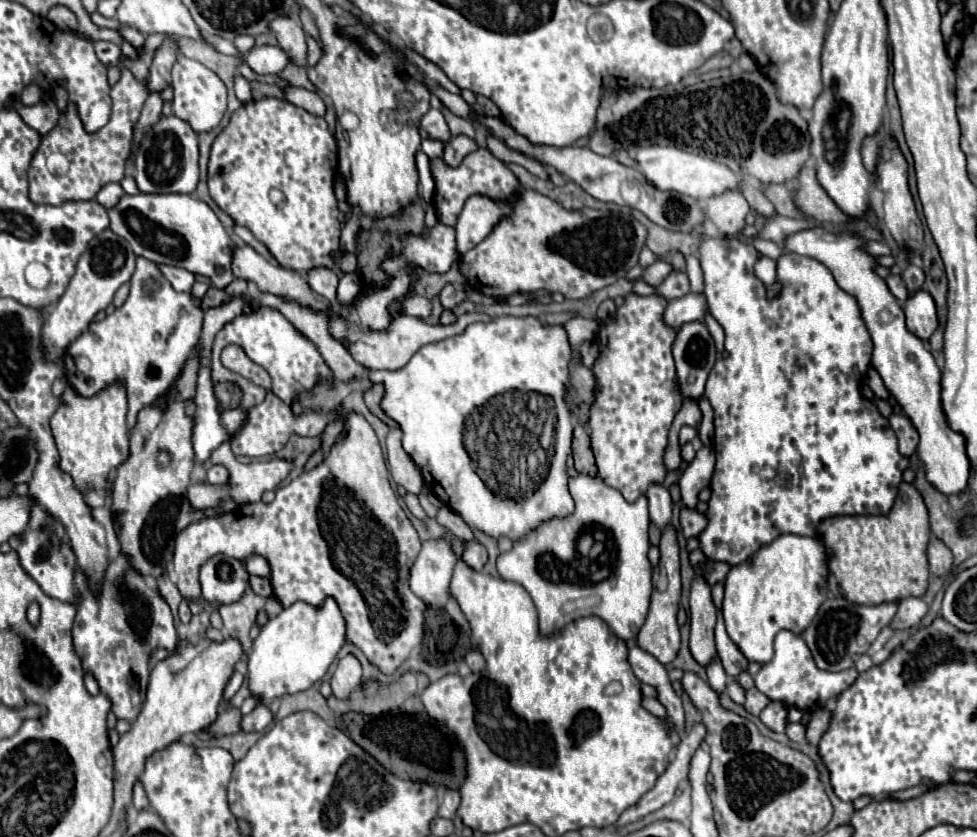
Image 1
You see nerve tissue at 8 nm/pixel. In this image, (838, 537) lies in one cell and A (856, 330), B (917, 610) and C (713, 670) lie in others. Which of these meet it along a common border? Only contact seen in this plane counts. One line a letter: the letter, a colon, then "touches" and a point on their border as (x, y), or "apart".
A: touches (860, 514)
B: touches (911, 595)
C: apart

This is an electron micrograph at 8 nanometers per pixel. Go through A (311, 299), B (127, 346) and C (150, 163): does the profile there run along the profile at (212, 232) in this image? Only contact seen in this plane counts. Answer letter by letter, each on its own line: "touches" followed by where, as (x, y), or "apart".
A: touches (231, 262)
B: touches (148, 259)
C: touches (167, 193)

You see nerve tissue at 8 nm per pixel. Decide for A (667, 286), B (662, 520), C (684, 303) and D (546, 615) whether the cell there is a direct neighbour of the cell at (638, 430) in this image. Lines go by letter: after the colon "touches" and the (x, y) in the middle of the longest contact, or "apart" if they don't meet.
A: touches (661, 295)
B: touches (652, 483)
C: touches (663, 318)
D: touches (618, 490)

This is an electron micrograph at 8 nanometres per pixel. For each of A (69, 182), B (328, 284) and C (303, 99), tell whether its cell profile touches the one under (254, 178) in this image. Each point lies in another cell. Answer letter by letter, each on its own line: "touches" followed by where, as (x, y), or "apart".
A: apart
B: touches (320, 266)
C: touches (303, 108)

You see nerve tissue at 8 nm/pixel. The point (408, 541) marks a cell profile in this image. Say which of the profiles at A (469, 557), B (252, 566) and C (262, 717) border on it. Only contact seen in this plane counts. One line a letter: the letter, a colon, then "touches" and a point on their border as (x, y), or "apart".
A: apart
B: touches (264, 558)
C: apart

